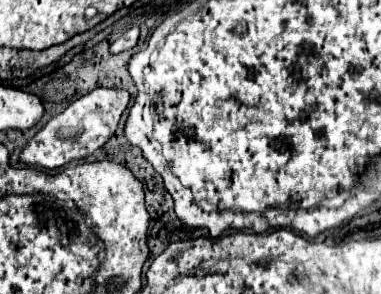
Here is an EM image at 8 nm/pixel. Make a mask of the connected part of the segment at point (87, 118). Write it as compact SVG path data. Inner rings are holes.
M94 89L74 101L60 115L52 117L22 149L20 161L32 167L58 169L74 159L84 159L100 149L116 131L118 121L128 107L130 95L124 89Z

